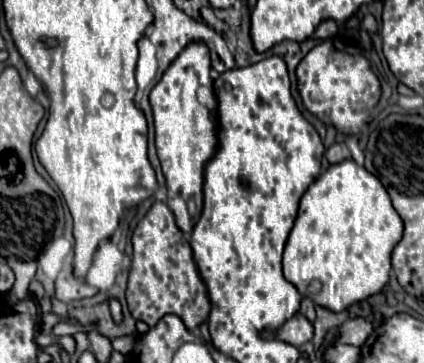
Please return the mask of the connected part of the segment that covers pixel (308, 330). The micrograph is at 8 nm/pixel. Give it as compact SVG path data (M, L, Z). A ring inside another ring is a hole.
M296 313L292 319L288 319L280 331L278 331L278 337L290 345L296 345L300 347L302 343L310 341L314 337L314 325L302 315L302 313Z

